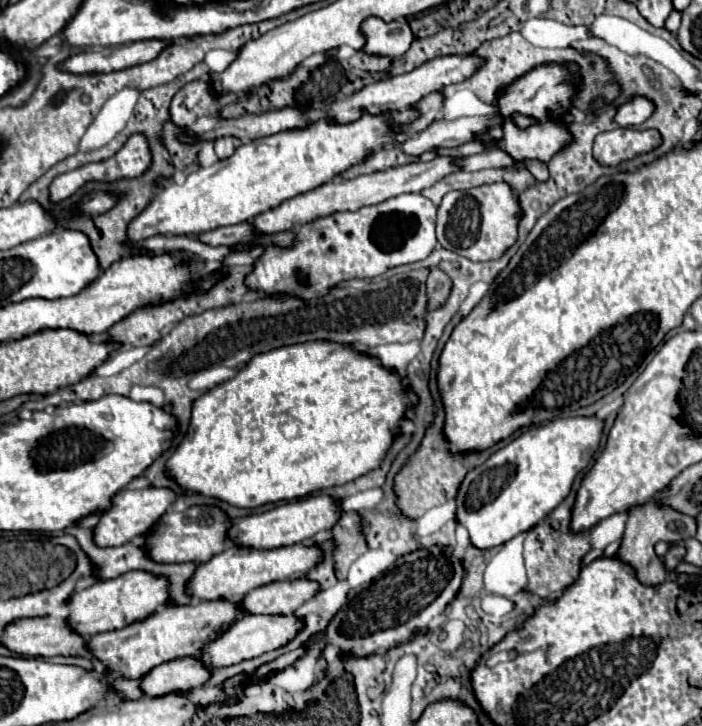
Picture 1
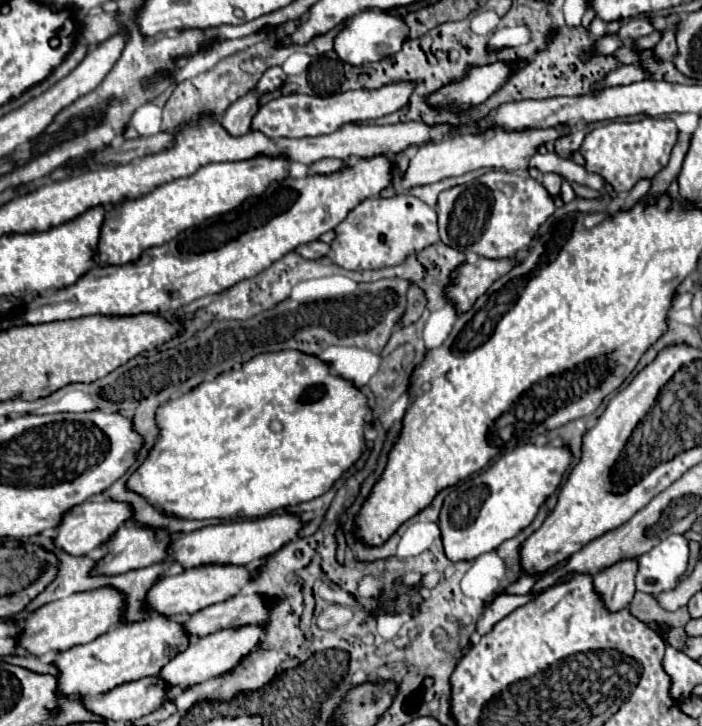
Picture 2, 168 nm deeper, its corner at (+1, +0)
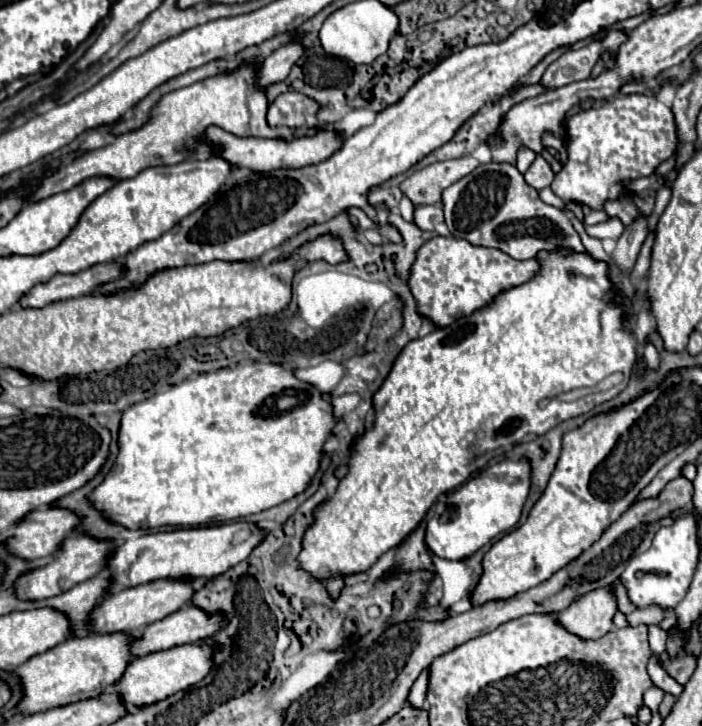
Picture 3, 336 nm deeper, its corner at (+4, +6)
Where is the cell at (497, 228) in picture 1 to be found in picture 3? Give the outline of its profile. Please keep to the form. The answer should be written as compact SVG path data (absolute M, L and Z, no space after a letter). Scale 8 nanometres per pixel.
M509 163L479 165L473 173L453 183L443 193L443 209L451 235L467 239L471 245L501 249L519 261L535 259L541 251L551 253L557 249L587 253L569 217L543 203L539 193L529 187L515 165Z

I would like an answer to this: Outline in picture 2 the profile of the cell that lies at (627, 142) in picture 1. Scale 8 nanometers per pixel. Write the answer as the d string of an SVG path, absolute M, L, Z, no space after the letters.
M646 117L636 123L608 123L586 135L580 153L586 159L586 169L610 179L610 185L620 193L632 189L642 177L654 177L670 159L670 151L678 141L678 129L672 119Z

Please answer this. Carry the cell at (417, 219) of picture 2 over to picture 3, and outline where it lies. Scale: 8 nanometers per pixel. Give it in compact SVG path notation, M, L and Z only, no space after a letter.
M421 205L415 207L415 223L423 231L433 231L435 225L443 223L443 207L439 205Z

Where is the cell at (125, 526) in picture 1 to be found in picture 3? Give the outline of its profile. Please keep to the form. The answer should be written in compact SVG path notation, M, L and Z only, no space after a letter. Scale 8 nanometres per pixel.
M43 505L31 513L27 513L19 523L13 535L7 537L5 541L5 549L13 555L13 557L21 557L25 561L45 561L49 559L53 553L57 553L57 545L61 545L61 541L65 539L65 535L73 533L73 527L79 523L79 517L73 515L67 509L59 509L55 505Z

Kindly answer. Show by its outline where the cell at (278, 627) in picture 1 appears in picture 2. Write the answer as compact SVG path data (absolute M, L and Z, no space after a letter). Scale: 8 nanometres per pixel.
M244 625L244 627L232 627L224 631L216 631L212 635L206 635L202 639L190 639L190 645L186 651L176 655L166 667L162 667L160 677L170 685L170 687L194 687L198 683L208 681L210 677L216 677L224 671L234 669L242 657L246 657L262 639L266 637L266 627L264 625Z

